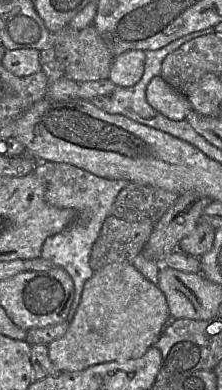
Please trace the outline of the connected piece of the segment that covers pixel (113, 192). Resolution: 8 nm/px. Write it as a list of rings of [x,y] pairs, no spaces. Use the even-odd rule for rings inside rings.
[[[39,162],[34,172],[46,182],[47,203],[76,211],[76,218],[67,228],[45,240],[40,255],[41,258],[52,261],[55,266],[63,268],[73,280],[75,296],[67,318],[71,323],[81,302],[84,285],[94,274],[90,267],[92,247],[105,220],[112,215],[117,195],[131,182],[102,178],[68,163]]]

